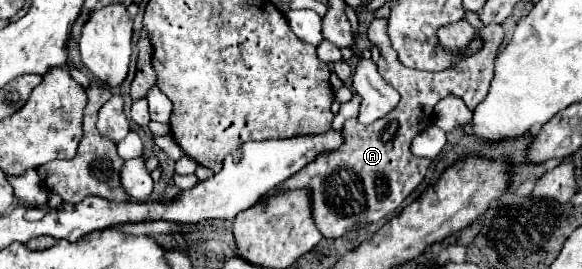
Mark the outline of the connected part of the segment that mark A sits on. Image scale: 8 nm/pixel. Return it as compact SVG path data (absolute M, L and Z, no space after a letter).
M373 20L369 26L369 40L381 48L381 58L377 62L377 70L385 82L389 82L397 92L401 94L399 104L395 110L391 110L387 116L379 118L377 122L363 126L357 118L351 118L343 124L343 144L335 150L321 152L313 162L303 166L297 174L287 178L283 184L279 184L275 190L267 192L263 200L267 200L273 194L285 192L285 190L297 190L307 188L311 194L311 216L315 226L325 238L341 238L349 230L379 222L385 216L393 214L405 198L421 184L425 178L425 172L431 164L429 158L413 156L409 146L415 134L425 130L425 126L431 124L431 112L433 106L449 96L455 94L465 100L469 110L473 110L487 94L489 82L493 78L493 60L505 40L505 32L501 24L489 24L483 30L475 30L467 20L443 26L439 32L441 44L447 50L459 52L461 48L469 46L469 42L475 36L483 38L483 48L467 58L461 58L453 70L443 72L421 72L405 68L397 62L397 56L393 54L393 48L389 46L389 38L385 34L385 20Z

